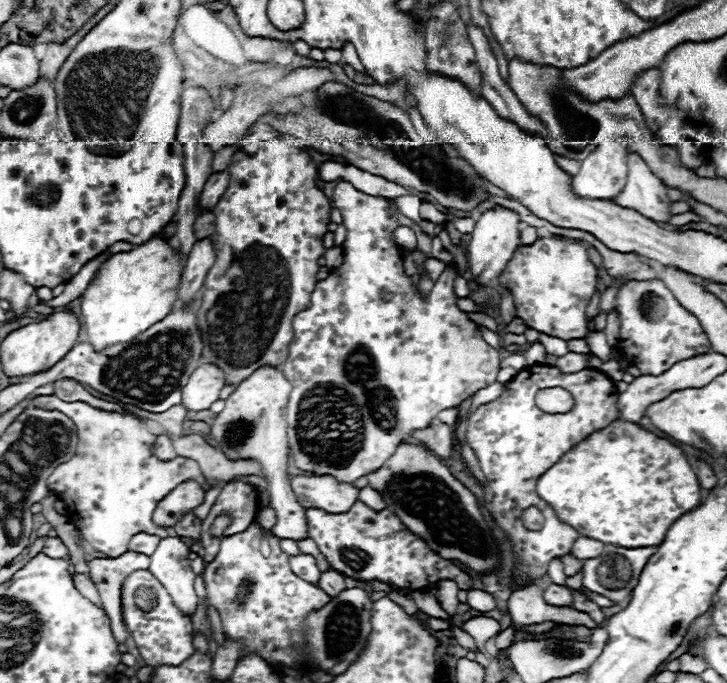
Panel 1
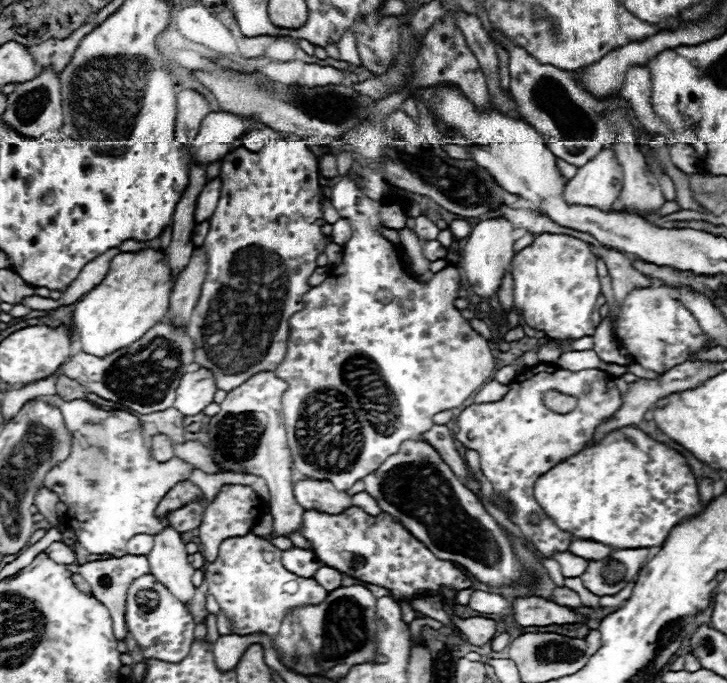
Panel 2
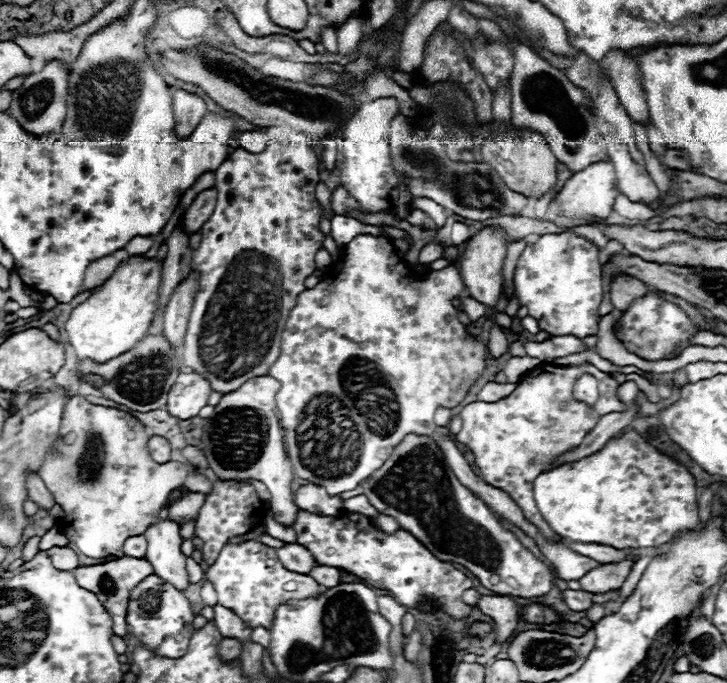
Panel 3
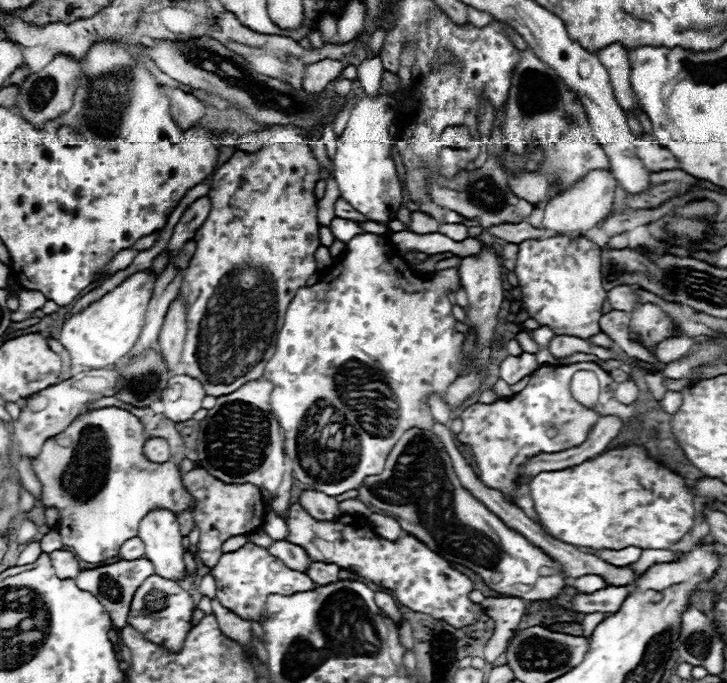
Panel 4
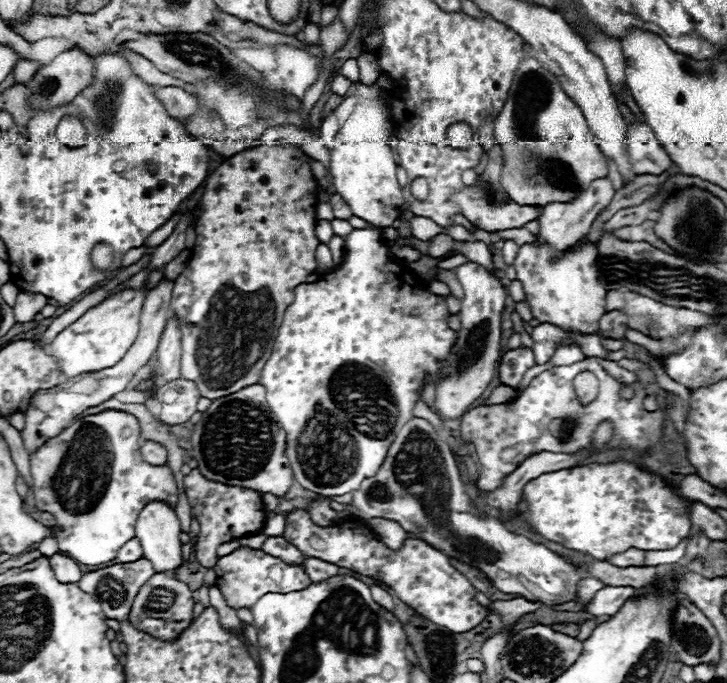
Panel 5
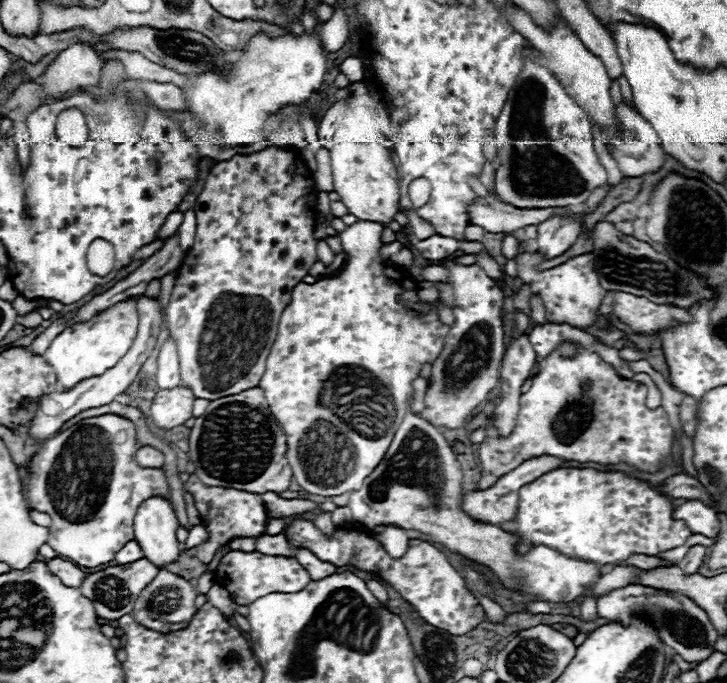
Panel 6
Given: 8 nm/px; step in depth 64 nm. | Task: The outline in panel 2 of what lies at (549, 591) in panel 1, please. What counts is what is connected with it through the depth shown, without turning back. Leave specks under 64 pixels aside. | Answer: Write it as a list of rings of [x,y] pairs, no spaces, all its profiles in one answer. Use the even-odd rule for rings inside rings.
[[[554,588],[552,590],[552,602],[560,604],[560,606],[570,606],[570,608],[580,608],[580,598],[576,592],[572,592],[570,588]]]

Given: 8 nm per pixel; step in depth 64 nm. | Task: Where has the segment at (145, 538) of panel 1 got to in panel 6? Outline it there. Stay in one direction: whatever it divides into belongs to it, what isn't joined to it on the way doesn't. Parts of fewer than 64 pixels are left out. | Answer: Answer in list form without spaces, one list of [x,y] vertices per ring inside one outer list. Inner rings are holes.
[[[132,540],[132,542],[128,542],[118,554],[116,554],[116,564],[130,564],[130,562],[136,562],[136,560],[140,560],[144,554],[142,554],[142,548],[140,548],[140,544],[136,542],[136,540]]]

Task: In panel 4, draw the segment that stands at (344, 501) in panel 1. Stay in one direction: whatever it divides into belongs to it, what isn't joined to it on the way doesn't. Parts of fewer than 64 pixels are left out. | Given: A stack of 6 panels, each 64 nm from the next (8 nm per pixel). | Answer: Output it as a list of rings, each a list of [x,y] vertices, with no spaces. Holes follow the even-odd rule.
[[[312,488],[302,492],[302,508],[316,520],[334,520],[340,516],[338,500]]]

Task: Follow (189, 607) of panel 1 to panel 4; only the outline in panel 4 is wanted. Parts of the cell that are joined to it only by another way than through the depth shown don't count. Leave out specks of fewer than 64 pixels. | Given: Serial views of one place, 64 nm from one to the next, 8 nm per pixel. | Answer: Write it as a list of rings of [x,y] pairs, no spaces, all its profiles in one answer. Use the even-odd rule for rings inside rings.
[[[152,510],[140,522],[138,536],[146,546],[146,558],[154,564],[158,576],[182,580],[186,576],[182,534],[176,516],[170,510]]]

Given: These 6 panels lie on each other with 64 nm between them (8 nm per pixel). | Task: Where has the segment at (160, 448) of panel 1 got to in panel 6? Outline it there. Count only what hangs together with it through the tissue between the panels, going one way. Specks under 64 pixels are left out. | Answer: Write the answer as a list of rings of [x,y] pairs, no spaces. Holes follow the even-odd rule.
[[[142,446],[138,452],[136,452],[136,460],[140,466],[144,468],[162,468],[164,464],[164,454],[152,446]]]

